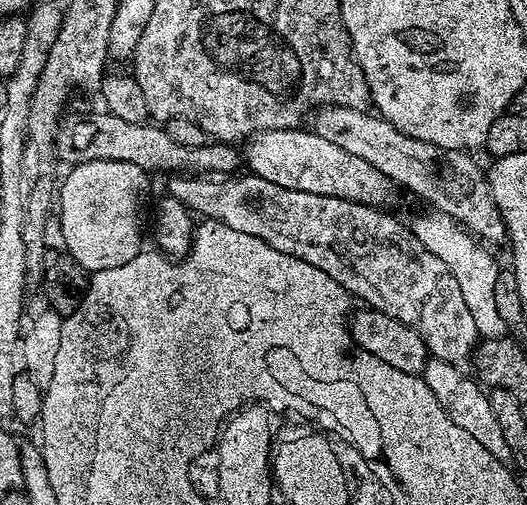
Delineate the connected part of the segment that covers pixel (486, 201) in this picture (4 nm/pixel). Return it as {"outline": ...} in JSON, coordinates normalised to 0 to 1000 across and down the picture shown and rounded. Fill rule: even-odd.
{"outline":[[[615,208],[592,224],[590,257],[636,289],[651,289],[662,305],[704,321],[748,366],[778,372],[799,396],[816,404],[824,422],[852,428],[892,467],[937,487],[960,473],[958,442],[939,408],[928,352],[918,331],[896,317],[892,303],[863,293],[835,293],[786,269],[765,265],[740,238],[721,228],[698,230],[683,214]],[[594,238],[594,246],[592,246]]]}

